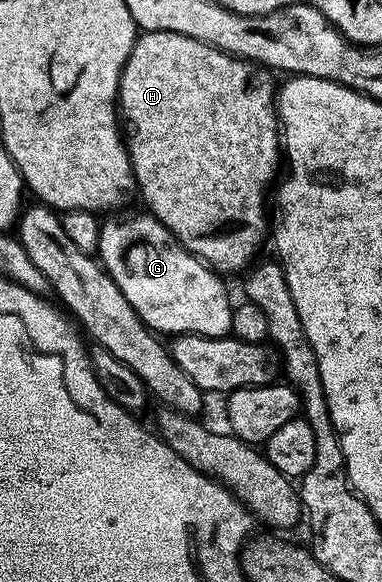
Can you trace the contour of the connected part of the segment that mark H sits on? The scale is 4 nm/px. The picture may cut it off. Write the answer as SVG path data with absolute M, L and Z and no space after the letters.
M143 32L142 35L136 39L133 50L129 54L129 58L125 62L123 67L123 73L119 79L119 103L117 105L122 119L131 123L131 140L129 136L129 151L131 154L131 169L135 171L135 187L138 195L143 195L143 200L147 203L145 206L146 211L158 219L161 223L167 227L172 234L175 235L179 243L196 256L199 260L202 260L204 264L210 266L215 272L219 274L226 274L225 272L239 272L242 273L244 269L248 267L260 255L259 247L263 244L263 239L268 239L269 236L269 220L267 224L267 187L271 183L276 183L277 177L281 172L281 129L279 126L279 118L277 115L277 84L274 79L263 80L263 84L255 84L255 76L251 76L251 61L241 60L238 56L228 56L227 53L217 50L216 48L210 48L205 42L197 42L193 38L185 38L181 34L173 34L172 32Z

